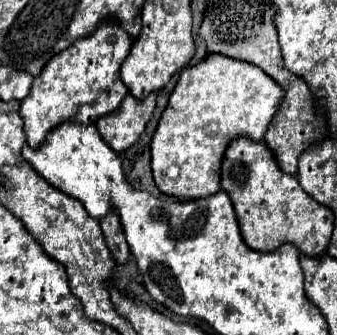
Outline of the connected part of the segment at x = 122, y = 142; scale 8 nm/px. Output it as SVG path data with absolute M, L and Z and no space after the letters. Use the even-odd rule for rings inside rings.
M131 94L125 96L119 110L97 120L97 130L101 138L115 150L125 152L131 148L137 138L143 134L147 122L151 120L155 110L155 94L149 94L145 102L137 102Z

